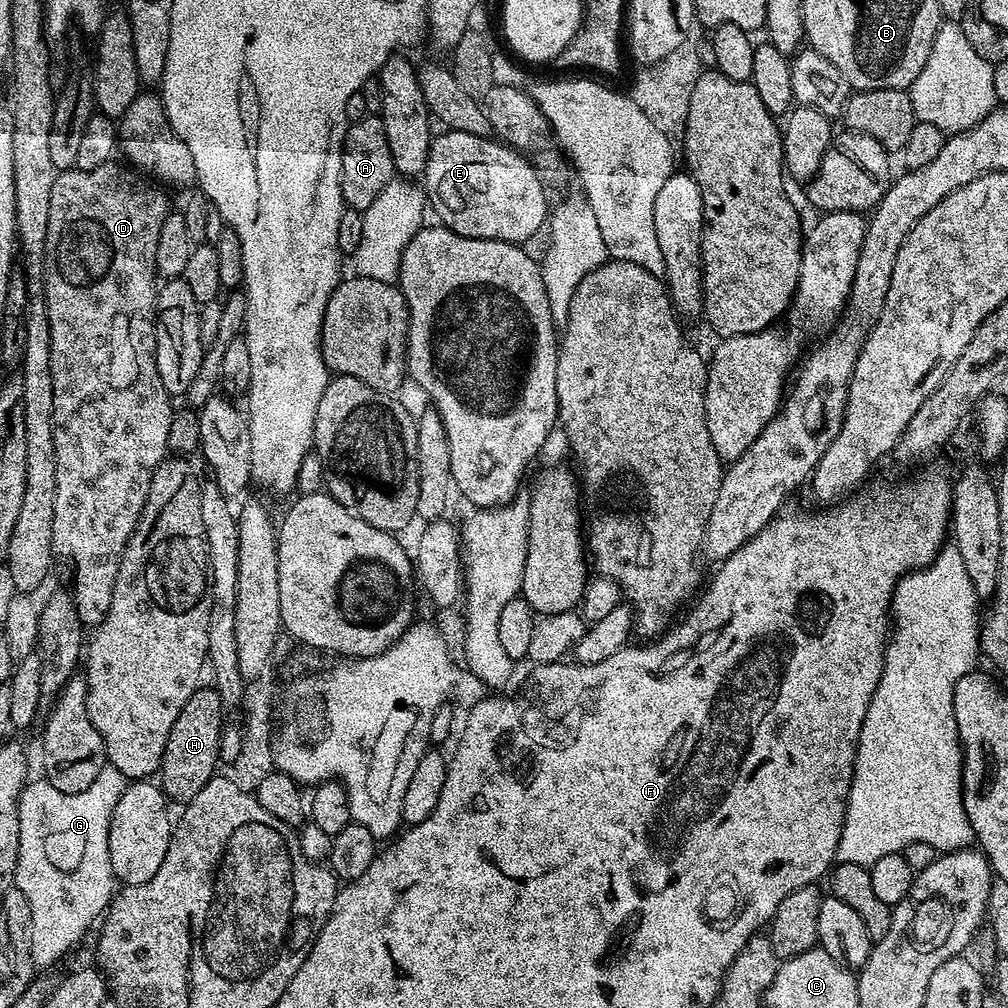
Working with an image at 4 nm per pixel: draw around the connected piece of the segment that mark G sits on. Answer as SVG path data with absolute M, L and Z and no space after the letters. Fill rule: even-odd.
M105 763L92 785L78 794L62 794L62 790L54 790L54 786L50 786L45 779L34 780L25 783L17 801L20 841L14 884L22 890L22 894L26 894L26 902L30 902L30 950L33 965L40 969L54 967L83 938L84 931L105 915L108 905L112 903L114 877L110 866L108 835L110 818L114 814L114 806L118 806L118 798L122 798L126 778L113 764Z

